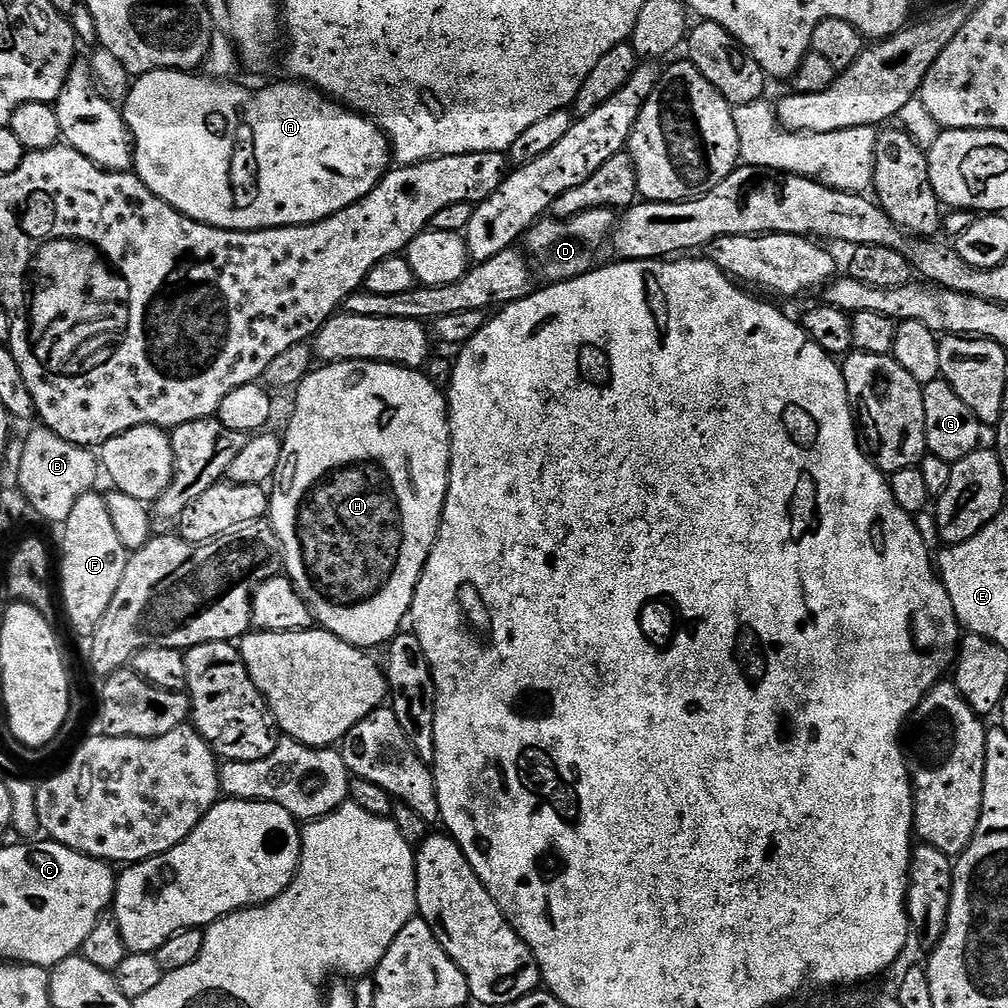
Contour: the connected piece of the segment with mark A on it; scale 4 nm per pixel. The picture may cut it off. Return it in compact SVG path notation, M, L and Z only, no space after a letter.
M148 72L148 73L146 73L146 75L145 75L145 76L137 76L137 77L135 77L135 80L134 80L134 83L133 83L133 84L132 84L132 85L131 85L131 87L129 87L129 89L128 89L128 91L127 91L127 93L126 93L126 95L125 95L125 96L124 96L124 97L123 97L123 100L122 100L122 115L123 115L123 117L124 117L124 122L125 122L125 124L127 124L127 126L128 126L128 131L129 131L129 132L131 132L131 134L132 134L132 138L133 138L133 141L134 141L134 172L135 172L135 175L137 175L137 176L139 176L139 177L140 177L140 181L142 181L142 182L143 182L143 184L144 184L144 185L145 185L145 186L146 186L146 187L147 187L147 188L149 188L149 189L150 189L150 190L151 190L151 192L152 192L152 193L153 193L153 194L154 194L154 195L155 195L155 196L157 196L157 197L158 197L158 198L162 198L162 199L163 199L163 200L164 200L164 201L166 201L166 202L167 202L167 204L169 204L169 205L170 205L170 206L174 206L174 207L175 207L175 208L176 208L176 209L178 209L178 210L179 210L179 211L180 211L180 212L181 212L181 214L182 214L182 215L183 215L183 216L188 216L188 217L190 217L190 218L191 218L191 220L201 220L201 222L203 222L203 224L209 224L209 225L210 225L210 226L214 226L214 227L215 227L215 228L229 228L229 229L230 229L230 230L234 230L234 231L235 231L235 232L257 232L257 231L258 231L258 229L259 229L259 228L281 228L281 227L282 227L282 226L294 226L294 225L295 225L295 224L316 224L316 223L317 223L317 222L319 222L319 221L320 221L320 220L324 220L324 219L326 219L326 218L327 218L327 216L332 216L332 215L333 215L333 214L334 214L334 213L335 213L335 212L341 212L341 211L342 211L342 210L346 210L346 209L347 209L347 208L349 208L349 207L350 207L350 205L351 205L351 204L353 204L353 203L354 203L354 202L358 202L358 201L359 201L359 200L361 200L361 198L362 198L362 197L364 197L364 196L365 196L365 195L366 195L366 194L370 194L370 190L374 190L374 189L375 189L375 188L377 188L377 187L378 187L378 185L379 185L379 184L380 184L380 180L381 180L381 179L382 179L382 177L383 177L383 176L384 176L384 175L386 175L386 173L388 173L388 172L389 172L389 171L390 171L390 169L391 169L391 168L392 168L392 167L393 167L393 164L394 164L394 161L393 161L393 159L392 159L392 145L391 145L391 144L389 144L389 143L388 143L388 135L386 135L386 133L384 133L384 131L383 131L383 130L382 130L382 129L381 129L381 128L380 128L380 127L378 127L378 125L377 125L377 124L376 124L376 123L374 123L374 122L373 122L373 121L372 121L372 120L370 120L370 119L368 119L368 117L367 117L367 116L365 116L365 115L363 115L363 114L361 114L361 113L358 113L358 112L354 112L354 111L351 111L351 110L349 110L349 109L348 109L348 108L347 108L347 107L345 107L345 105L343 105L343 104L341 104L341 103L339 103L339 102L337 102L337 101L335 101L335 100L333 100L333 99L331 99L331 98L329 98L329 97L327 97L327 96L325 96L325 95L324 95L324 93L323 93L323 92L317 92L317 91L316 91L316 89L315 89L315 88L313 88L313 87L312 87L312 85L311 85L311 84L306 84L306 83L303 83L303 82L287 82L287 83L288 83L288 84L272 84L272 85L270 85L270 86L269 86L269 88L260 88L260 89L258 89L258 90L257 90L257 92L255 92L255 90L254 90L254 89L252 89L252 88L243 88L243 86L242 86L242 85L240 85L240 84L228 84L228 83L232 83L232 82L225 82L225 81L224 81L224 80L223 80L223 79L220 79L220 78L205 78L205 77L204 77L204 76L203 76L203 75L201 75L201 76L202 76L202 77L200 77L200 76L196 76L196 75L200 75L200 74L193 74L193 73L192 73L192 72Z

